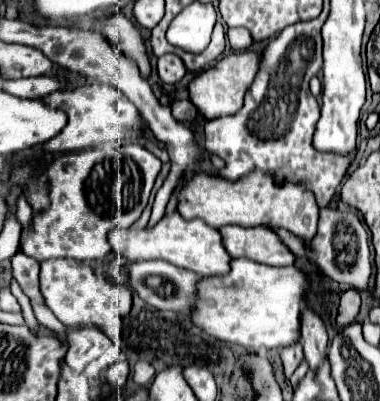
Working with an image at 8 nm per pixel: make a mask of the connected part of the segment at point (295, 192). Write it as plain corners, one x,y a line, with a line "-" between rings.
198,170
194,178
180,190
178,200
180,216
186,220
200,218
216,230
228,224
236,224
244,228
264,226
268,230
286,228
304,240
310,240
316,234
318,204
314,194
308,192
304,184
278,184
274,180
274,172
250,172
250,176
242,176
242,180
230,182
226,178
214,178
204,170

